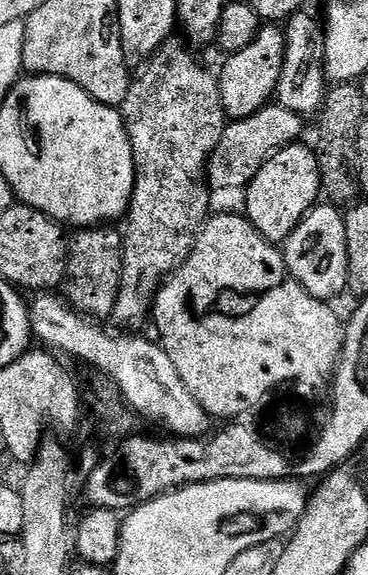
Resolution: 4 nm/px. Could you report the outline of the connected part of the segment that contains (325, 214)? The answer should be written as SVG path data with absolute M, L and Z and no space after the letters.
M324 202L312 207L312 209L297 222L296 227L289 232L283 244L283 254L285 264L289 266L289 274L292 275L294 279L298 279L316 299L329 301L332 300L332 295L335 294L340 287L344 288L346 286L349 277L349 262L347 261L344 216L340 210L336 211L336 209L332 207L332 205L334 206L332 202L329 202L330 204L323 203Z

